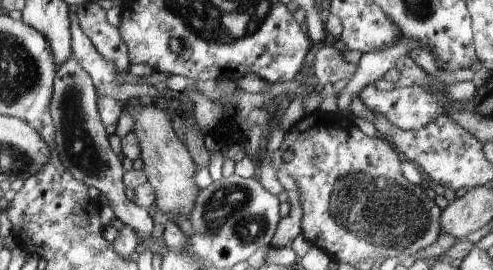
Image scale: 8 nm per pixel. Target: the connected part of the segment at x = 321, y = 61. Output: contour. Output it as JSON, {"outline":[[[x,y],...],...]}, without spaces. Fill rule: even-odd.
{"outline":[[[325,45],[316,53],[312,70],[318,79],[316,92],[321,93],[326,83],[335,84],[341,79],[350,80],[356,71],[356,65],[347,63],[343,59],[343,53],[335,46]]]}

